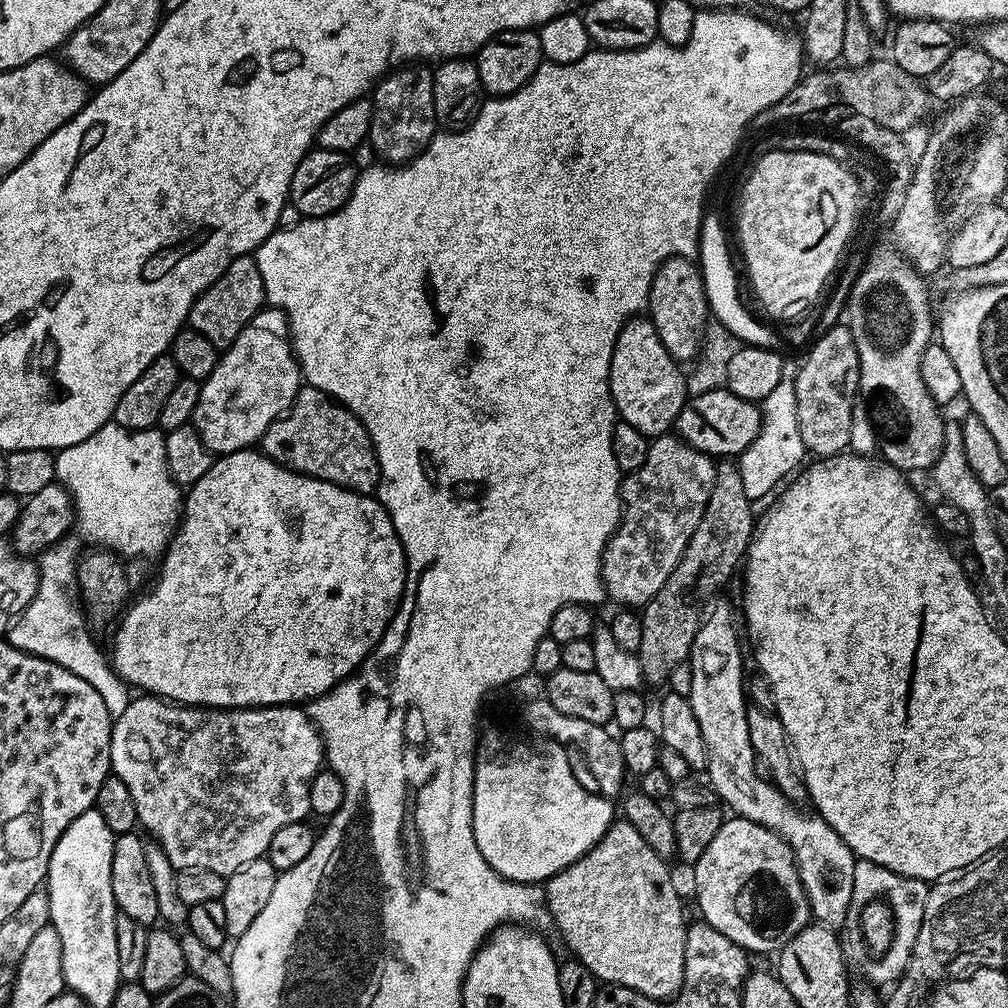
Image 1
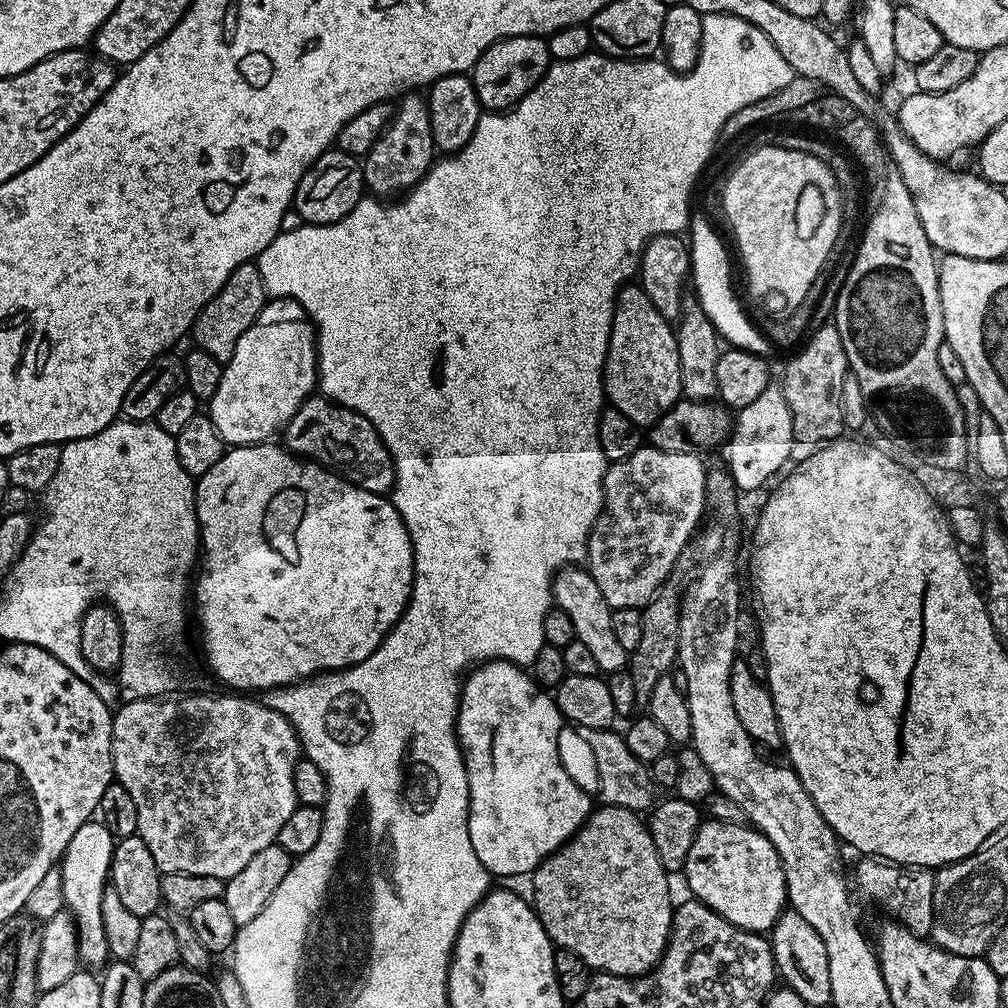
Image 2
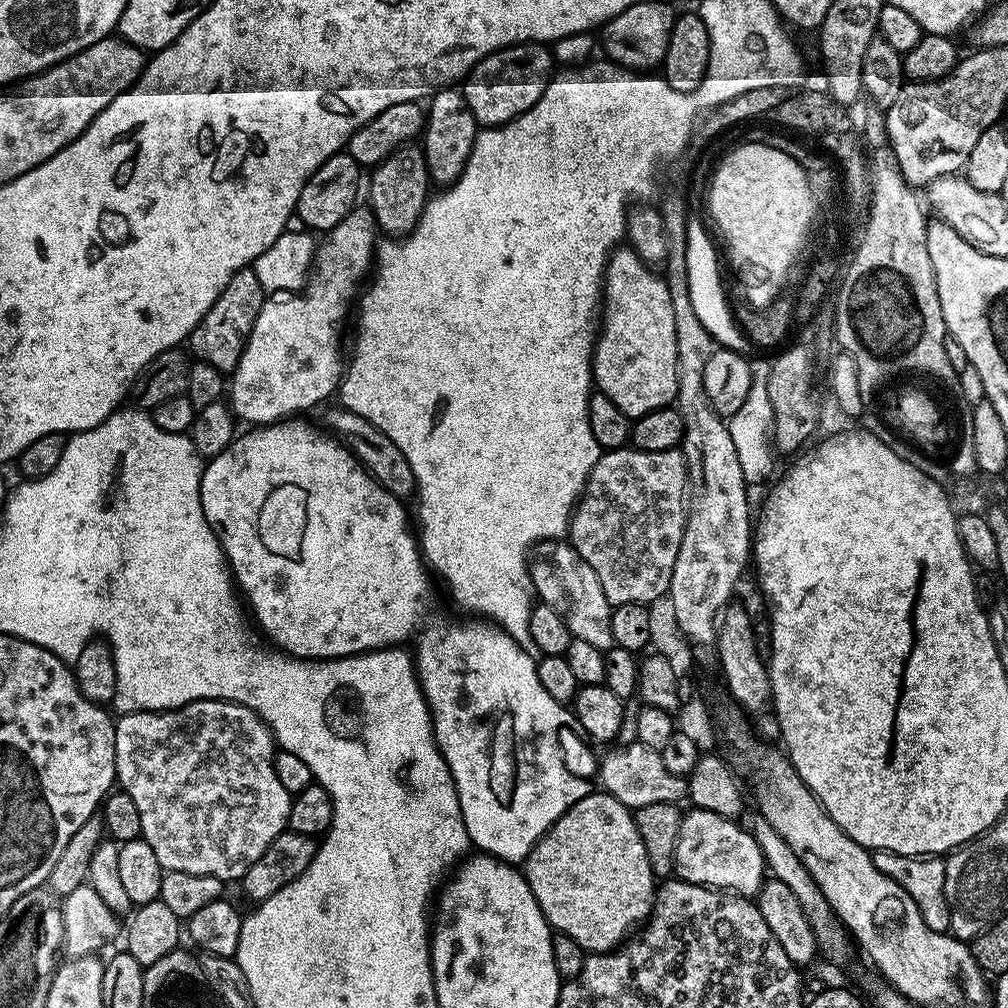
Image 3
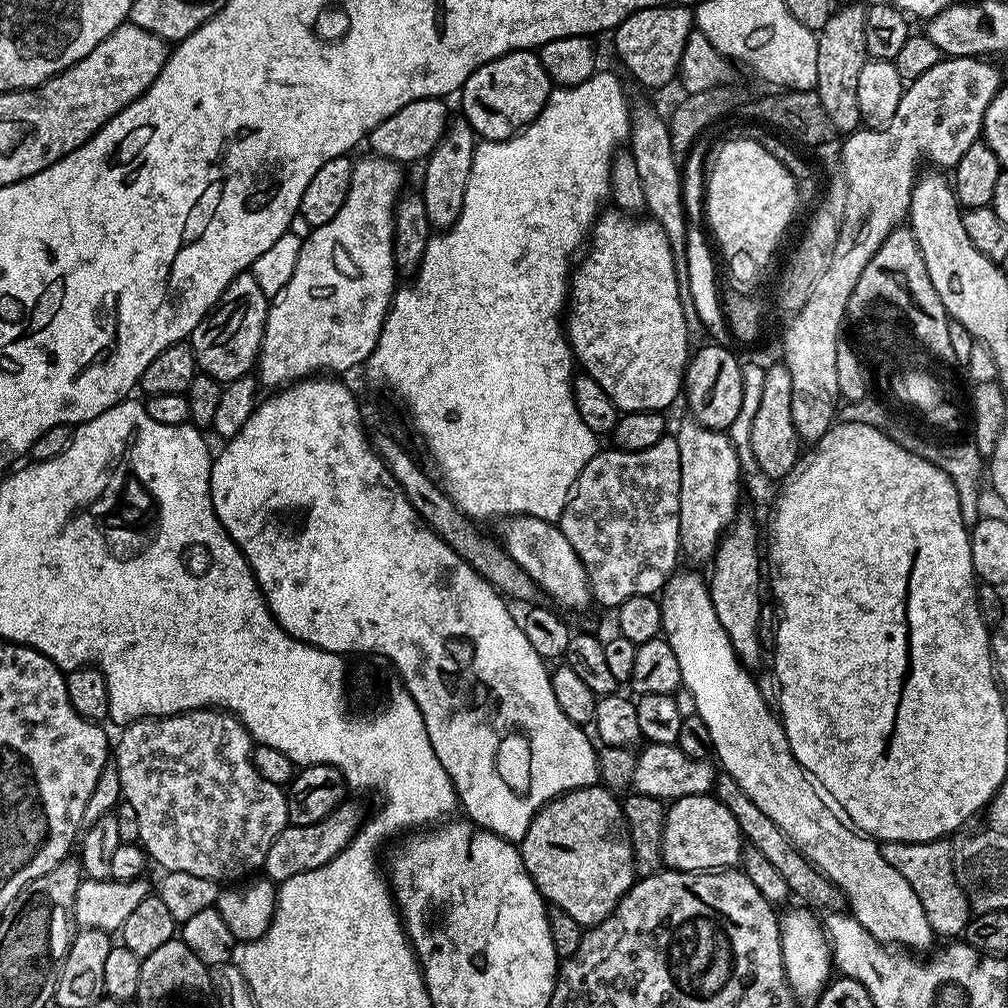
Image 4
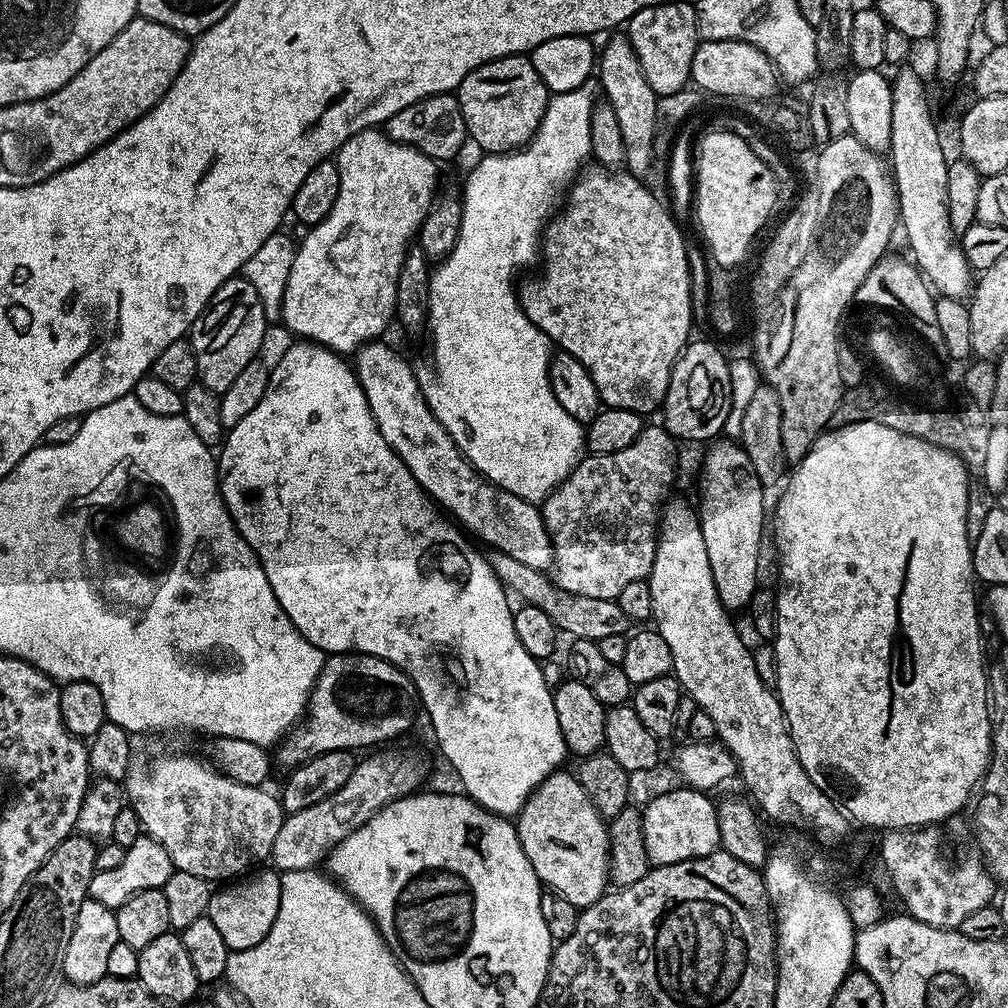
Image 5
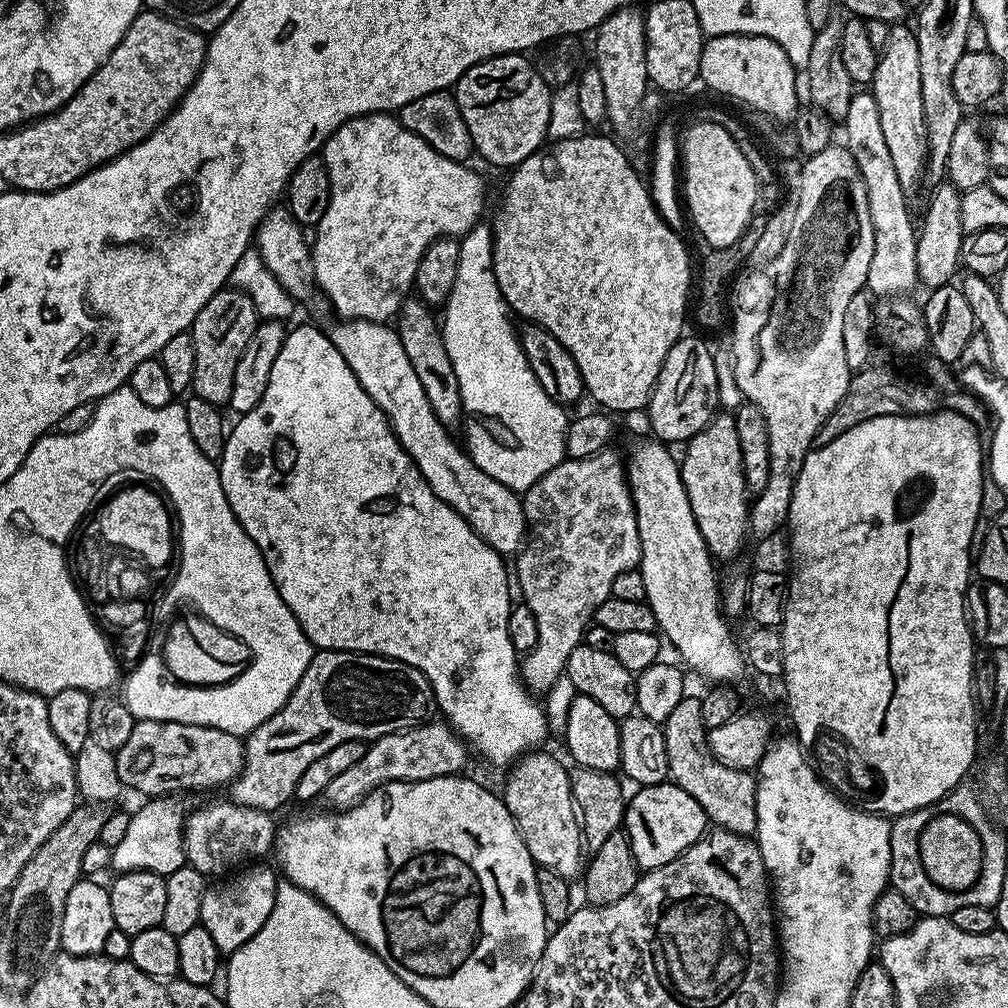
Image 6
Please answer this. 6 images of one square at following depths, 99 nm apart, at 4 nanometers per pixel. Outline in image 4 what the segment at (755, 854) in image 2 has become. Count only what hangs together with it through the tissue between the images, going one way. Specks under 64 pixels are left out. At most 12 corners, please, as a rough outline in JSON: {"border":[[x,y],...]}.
{"border":[[715,795],[671,801],[664,864],[732,870],[742,860],[734,814]]}

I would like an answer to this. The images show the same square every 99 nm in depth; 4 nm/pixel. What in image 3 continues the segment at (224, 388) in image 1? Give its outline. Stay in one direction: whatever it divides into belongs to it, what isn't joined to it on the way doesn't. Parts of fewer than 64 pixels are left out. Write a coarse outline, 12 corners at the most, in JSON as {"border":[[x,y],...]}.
{"border":[[353,208],[303,291],[269,299],[230,374],[248,426],[339,389],[378,229]]}

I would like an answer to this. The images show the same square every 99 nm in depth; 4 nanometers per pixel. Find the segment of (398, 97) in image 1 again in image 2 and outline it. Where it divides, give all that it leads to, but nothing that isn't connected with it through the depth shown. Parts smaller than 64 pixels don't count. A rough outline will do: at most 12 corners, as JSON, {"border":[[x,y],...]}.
{"border":[[427,99],[395,101],[363,157],[364,187],[399,198],[437,152]]}

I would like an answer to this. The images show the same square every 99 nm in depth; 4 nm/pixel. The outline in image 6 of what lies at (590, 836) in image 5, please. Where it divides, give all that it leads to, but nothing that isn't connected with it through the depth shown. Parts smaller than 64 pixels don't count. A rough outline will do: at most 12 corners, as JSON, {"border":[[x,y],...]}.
{"border":[[533,750],[502,799],[537,866],[586,868],[569,769]]}

